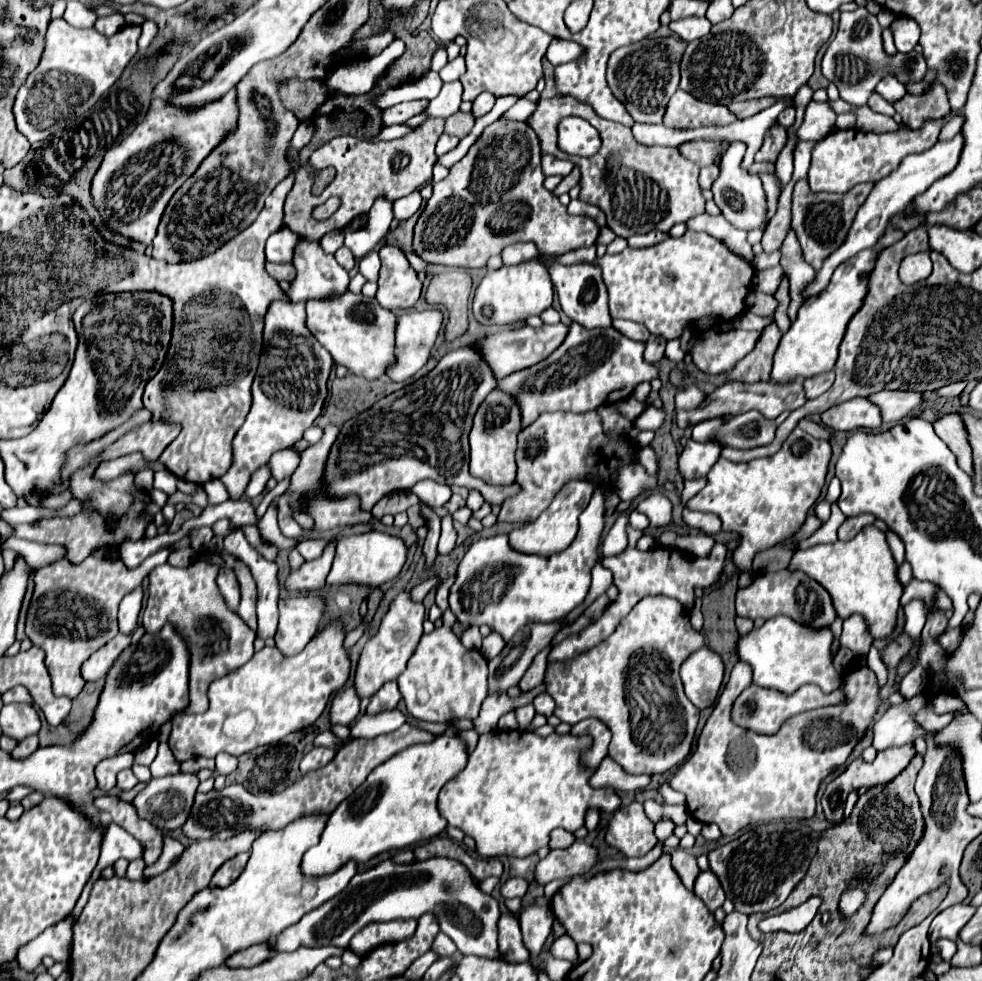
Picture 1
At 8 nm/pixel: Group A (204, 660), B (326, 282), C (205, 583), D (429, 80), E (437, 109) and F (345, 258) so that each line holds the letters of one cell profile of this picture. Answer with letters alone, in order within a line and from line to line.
A C
B
D
E
F

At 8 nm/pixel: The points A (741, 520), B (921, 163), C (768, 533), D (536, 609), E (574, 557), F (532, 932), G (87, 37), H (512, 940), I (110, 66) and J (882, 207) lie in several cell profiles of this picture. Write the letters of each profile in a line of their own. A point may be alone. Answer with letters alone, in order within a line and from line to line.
A C
B J
D E
F
G I
H

